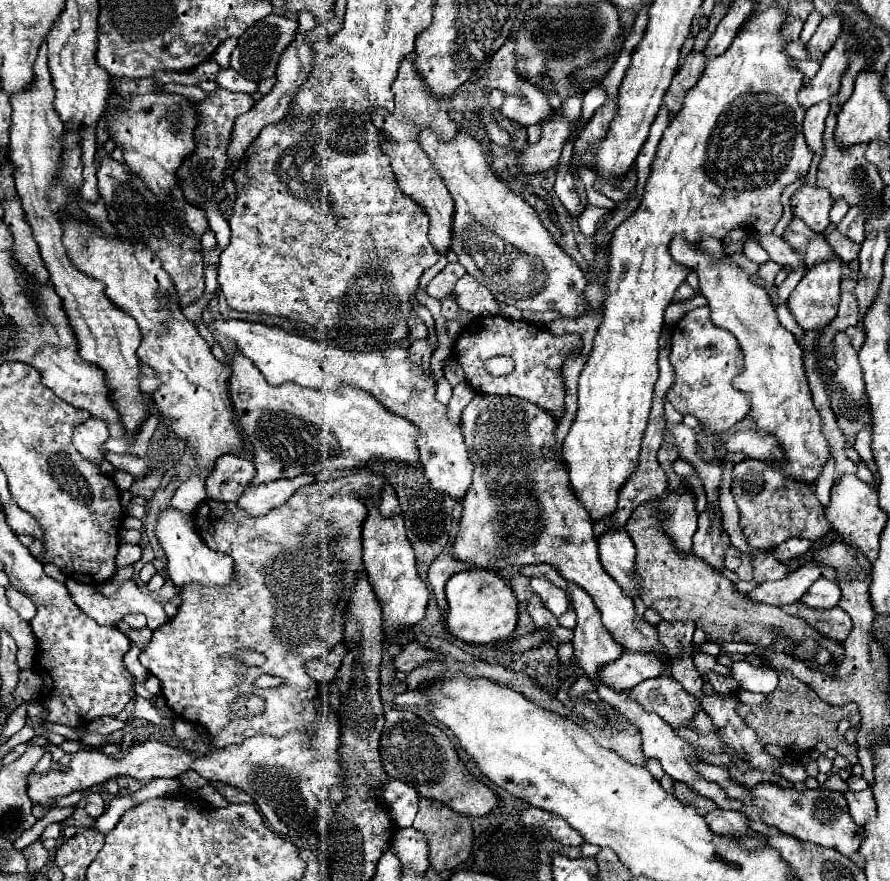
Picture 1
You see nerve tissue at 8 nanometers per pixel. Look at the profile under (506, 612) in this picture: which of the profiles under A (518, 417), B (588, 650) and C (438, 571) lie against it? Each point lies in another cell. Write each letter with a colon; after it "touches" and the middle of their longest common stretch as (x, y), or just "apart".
A: touches (483, 568)
B: apart
C: touches (445, 587)

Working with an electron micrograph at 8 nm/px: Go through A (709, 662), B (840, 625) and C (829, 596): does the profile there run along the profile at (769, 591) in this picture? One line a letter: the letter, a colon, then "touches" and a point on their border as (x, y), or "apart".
A: apart
B: touches (790, 603)
C: touches (815, 581)

